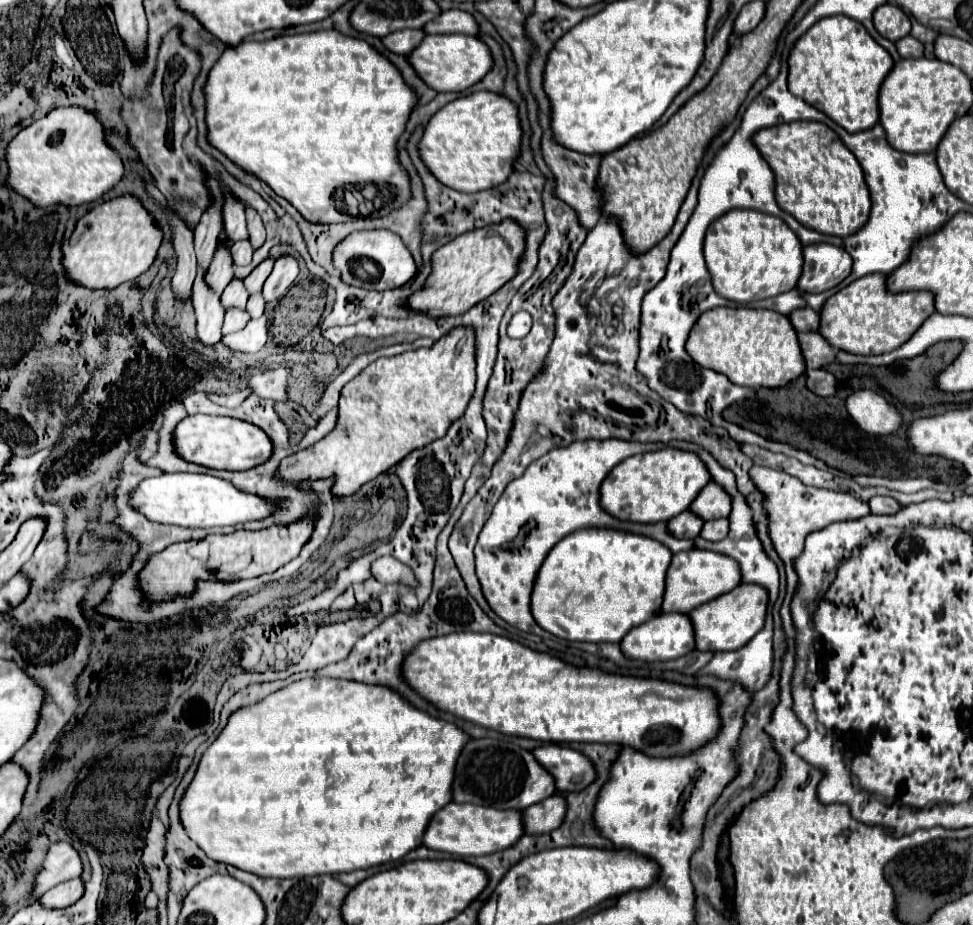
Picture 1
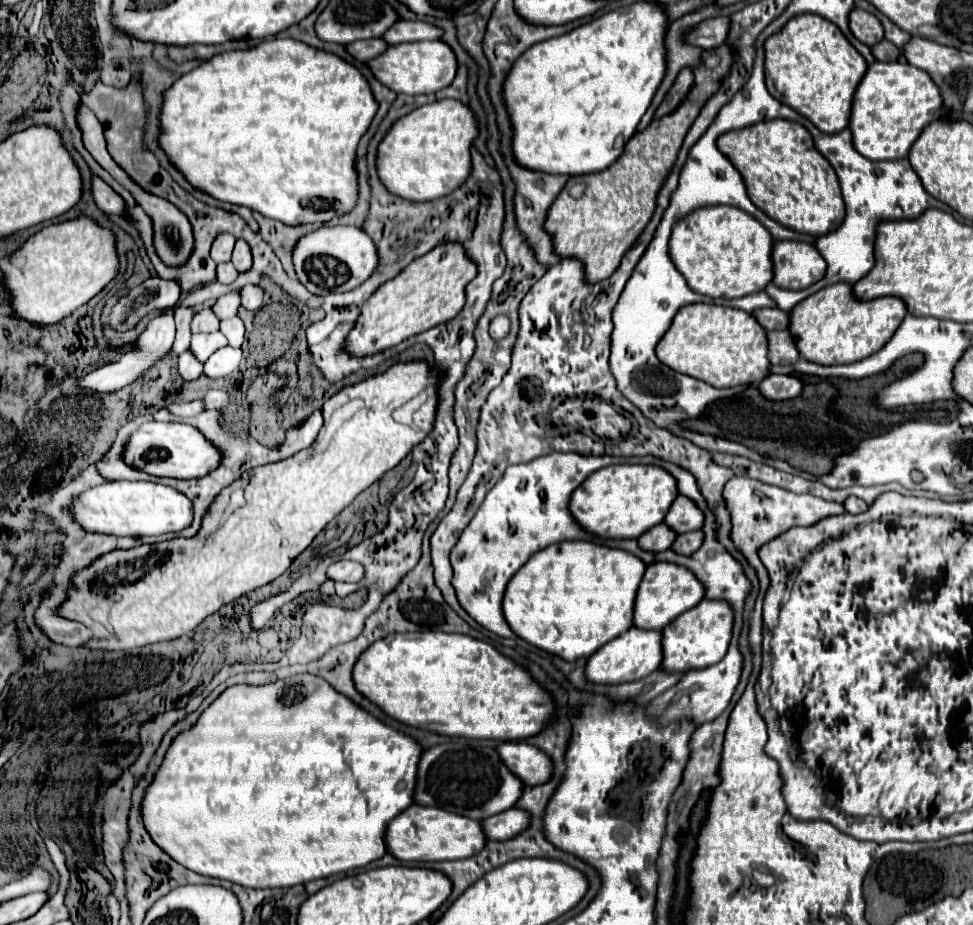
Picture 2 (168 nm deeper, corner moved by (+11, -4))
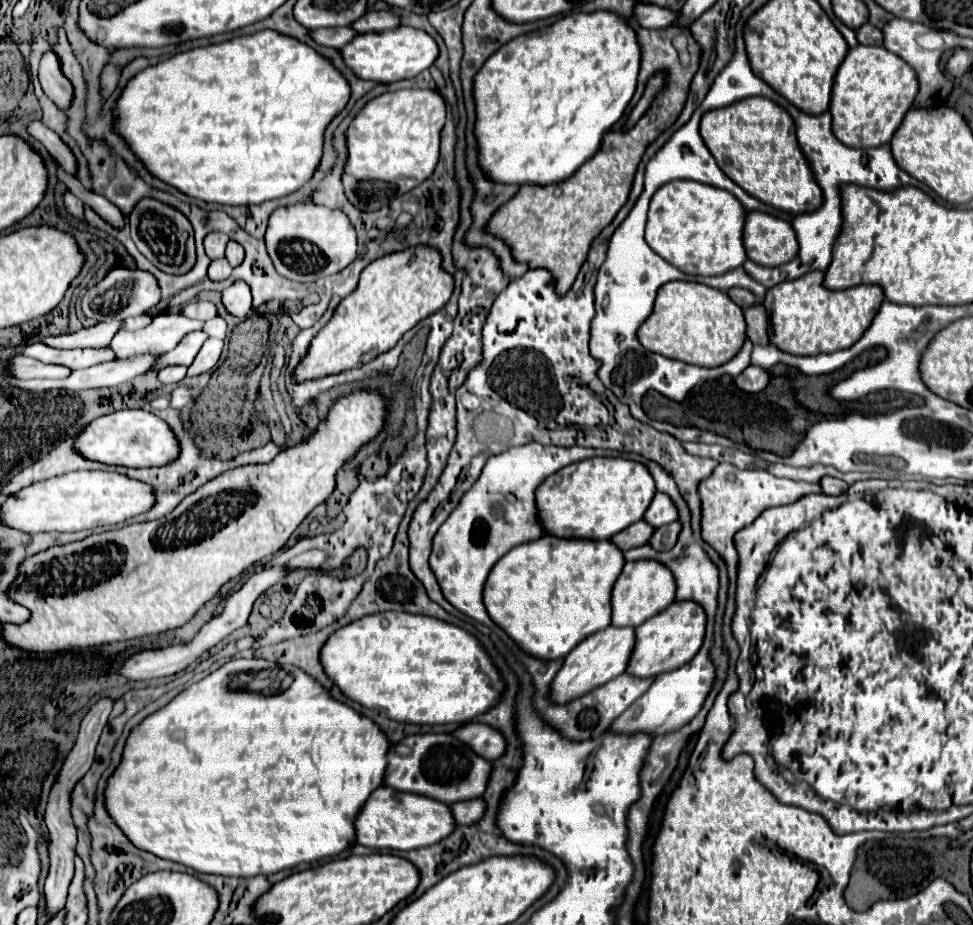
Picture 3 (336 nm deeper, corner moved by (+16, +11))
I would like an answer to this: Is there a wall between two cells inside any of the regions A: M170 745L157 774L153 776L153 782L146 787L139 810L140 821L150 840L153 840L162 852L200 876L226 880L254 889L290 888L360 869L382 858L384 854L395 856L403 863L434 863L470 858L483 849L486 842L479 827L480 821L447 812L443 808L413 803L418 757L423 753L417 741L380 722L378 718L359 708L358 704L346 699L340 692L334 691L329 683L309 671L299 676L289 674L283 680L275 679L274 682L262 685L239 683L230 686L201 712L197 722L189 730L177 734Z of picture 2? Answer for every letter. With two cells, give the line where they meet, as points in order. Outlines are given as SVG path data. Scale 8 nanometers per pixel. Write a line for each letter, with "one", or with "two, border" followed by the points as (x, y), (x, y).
A: two, border (412, 803), (399, 812), (385, 826), (382, 838), (386, 853)

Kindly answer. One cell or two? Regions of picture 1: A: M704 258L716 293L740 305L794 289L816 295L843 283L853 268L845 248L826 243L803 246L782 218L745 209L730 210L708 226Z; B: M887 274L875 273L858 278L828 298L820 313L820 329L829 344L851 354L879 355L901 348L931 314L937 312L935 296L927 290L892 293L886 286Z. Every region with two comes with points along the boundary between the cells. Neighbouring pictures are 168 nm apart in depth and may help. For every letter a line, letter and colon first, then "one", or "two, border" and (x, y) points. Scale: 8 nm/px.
A: two, border (804, 246), (802, 251), (803, 264), (797, 288)
B: one

